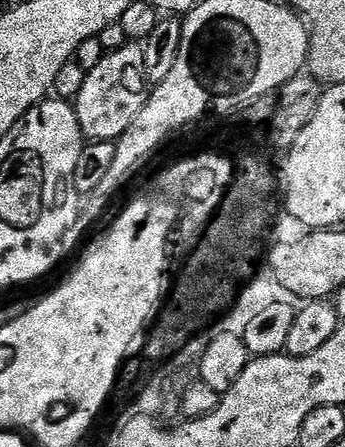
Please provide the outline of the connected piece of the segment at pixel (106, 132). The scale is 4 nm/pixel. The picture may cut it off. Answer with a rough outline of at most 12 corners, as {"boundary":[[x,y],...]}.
{"boundary":[[144,48],[109,50],[74,100],[85,140],[130,129],[150,94]]}

